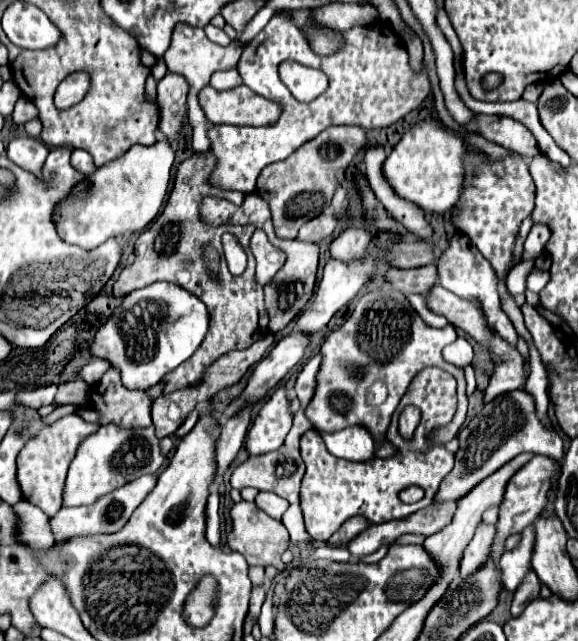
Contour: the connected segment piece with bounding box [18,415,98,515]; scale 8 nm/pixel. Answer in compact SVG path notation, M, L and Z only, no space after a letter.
M66 415L56 423L44 427L44 431L38 431L38 435L34 435L18 453L18 483L24 499L40 507L46 515L56 515L58 509L62 507L62 489L68 465L74 459L82 439L86 439L96 431L98 431L96 423L88 423L78 415Z

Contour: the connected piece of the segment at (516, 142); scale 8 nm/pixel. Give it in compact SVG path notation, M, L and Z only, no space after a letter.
M476 115L476 133L484 139L514 151L526 159L538 153L538 143L532 133L518 121L510 117L496 117L496 115Z

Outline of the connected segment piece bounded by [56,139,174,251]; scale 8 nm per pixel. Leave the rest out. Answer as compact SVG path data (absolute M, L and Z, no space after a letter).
M162 139L152 147L130 147L126 155L102 165L74 189L72 197L58 205L56 227L60 231L60 237L66 243L90 251L104 243L108 237L142 231L158 215L164 203L172 163L174 149L168 139Z

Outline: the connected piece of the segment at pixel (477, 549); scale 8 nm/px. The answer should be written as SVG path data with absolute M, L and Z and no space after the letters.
M480 523L480 527L476 527L476 535L472 537L472 543L468 543L462 561L460 561L460 573L462 577L472 575L474 571L478 571L482 567L482 563L488 559L490 553L490 545L494 541L494 525L488 523Z

